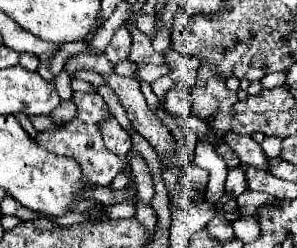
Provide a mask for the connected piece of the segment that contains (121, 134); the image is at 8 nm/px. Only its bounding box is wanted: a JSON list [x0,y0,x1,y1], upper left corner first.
[102,118,132,156]

